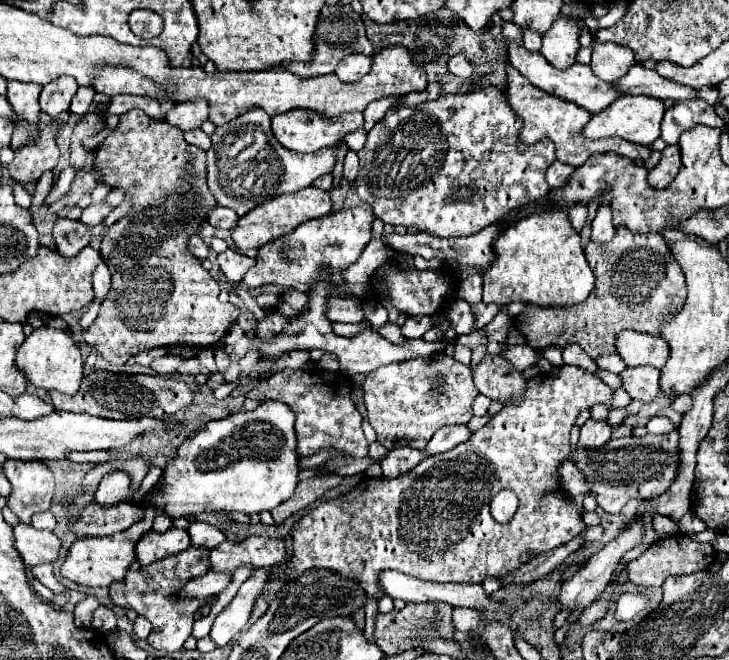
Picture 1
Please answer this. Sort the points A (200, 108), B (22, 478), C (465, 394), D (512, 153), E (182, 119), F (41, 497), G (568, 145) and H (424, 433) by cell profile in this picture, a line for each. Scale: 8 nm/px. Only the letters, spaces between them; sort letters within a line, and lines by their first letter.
A E
B F
C H
D
G

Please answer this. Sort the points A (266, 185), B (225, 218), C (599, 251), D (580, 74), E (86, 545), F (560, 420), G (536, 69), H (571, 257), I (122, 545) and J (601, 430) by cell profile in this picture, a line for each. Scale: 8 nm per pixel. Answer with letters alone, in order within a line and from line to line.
A
B
C
D G
E I
F
H
J

